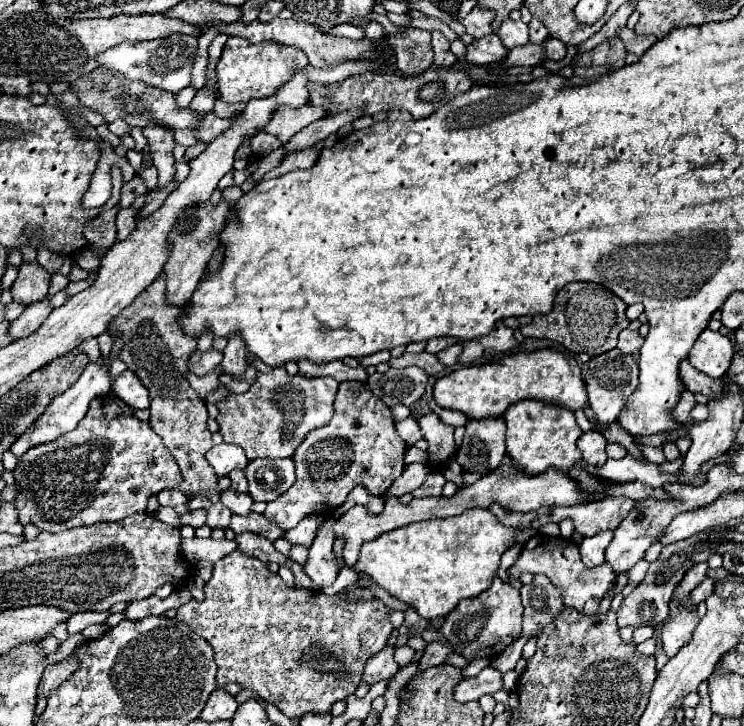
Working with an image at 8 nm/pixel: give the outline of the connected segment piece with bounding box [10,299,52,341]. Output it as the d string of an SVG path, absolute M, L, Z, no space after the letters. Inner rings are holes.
M42 299L42 301L36 301L36 303L28 305L24 309L24 313L16 321L12 321L12 325L10 325L12 339L16 341L20 337L26 337L28 333L34 333L44 323L48 313L52 313L52 307L50 307L48 299Z

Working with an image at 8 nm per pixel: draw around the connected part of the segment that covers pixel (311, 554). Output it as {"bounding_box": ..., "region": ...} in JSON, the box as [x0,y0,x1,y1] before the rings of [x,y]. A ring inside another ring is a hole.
{"bounding_box":[302,517,338,587],"region":[[[328,517],[326,525],[318,529],[314,543],[308,547],[308,561],[302,567],[304,573],[318,585],[326,587],[332,585],[336,575],[338,575],[338,565],[336,565],[336,555],[332,553],[332,523],[336,519]]]}

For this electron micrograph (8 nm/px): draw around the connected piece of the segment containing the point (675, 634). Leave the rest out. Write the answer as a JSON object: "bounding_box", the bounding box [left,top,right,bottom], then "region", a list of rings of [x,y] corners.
{"bounding_box":[660,597,700,657],"region":[[[672,597],[670,615],[664,621],[664,627],[660,631],[664,653],[668,657],[674,657],[678,649],[692,639],[692,633],[698,623],[700,623],[700,617],[698,617],[696,605],[692,601],[680,601],[678,597]]]}

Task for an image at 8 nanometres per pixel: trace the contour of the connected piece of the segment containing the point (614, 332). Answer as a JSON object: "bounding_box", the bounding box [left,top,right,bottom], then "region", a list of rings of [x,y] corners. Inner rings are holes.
{"bounding_box":[520,283,628,357],"region":[[[568,283],[556,295],[554,309],[546,315],[534,315],[532,323],[520,327],[520,331],[524,337],[552,339],[572,353],[588,353],[594,357],[614,349],[618,343],[618,333],[628,325],[626,303],[612,291],[594,283]]]}

